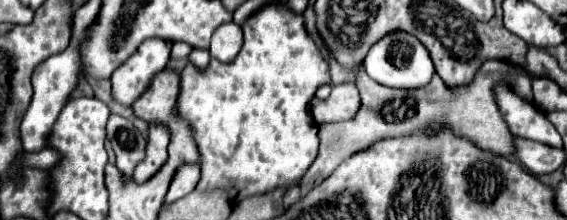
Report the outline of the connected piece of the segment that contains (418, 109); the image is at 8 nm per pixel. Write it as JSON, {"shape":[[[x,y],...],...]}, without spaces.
{"shape":[[[486,60],[472,82],[464,86],[450,88],[444,84],[444,80],[436,74],[432,82],[416,92],[404,92],[404,90],[392,90],[386,88],[364,72],[364,68],[356,74],[356,84],[360,88],[362,96],[362,106],[358,114],[352,120],[346,122],[332,122],[332,124],[320,124],[318,138],[320,138],[320,150],[316,156],[316,162],[308,168],[304,174],[304,188],[302,196],[304,198],[310,190],[320,186],[322,180],[326,180],[344,160],[348,160],[352,154],[366,150],[372,142],[380,142],[384,138],[402,138],[402,136],[412,136],[412,134],[434,134],[440,128],[452,130],[452,134],[460,134],[460,138],[472,140],[476,146],[480,146],[486,152],[498,154],[498,156],[512,156],[512,134],[508,126],[504,124],[496,104],[494,104],[494,94],[492,94],[492,84],[498,80],[506,80],[522,98],[532,102],[532,70],[526,66],[516,66],[506,60]]]}

